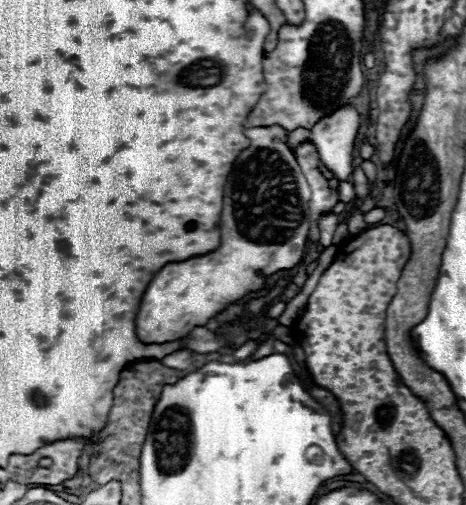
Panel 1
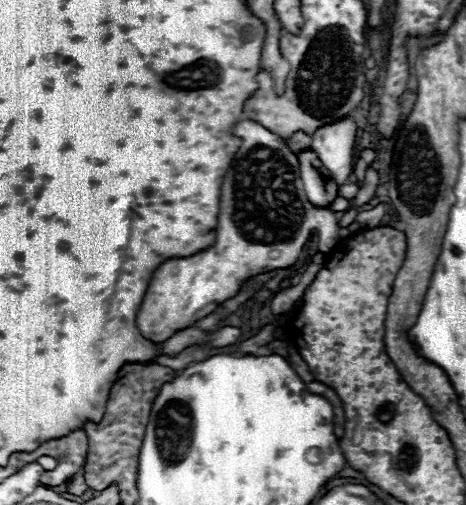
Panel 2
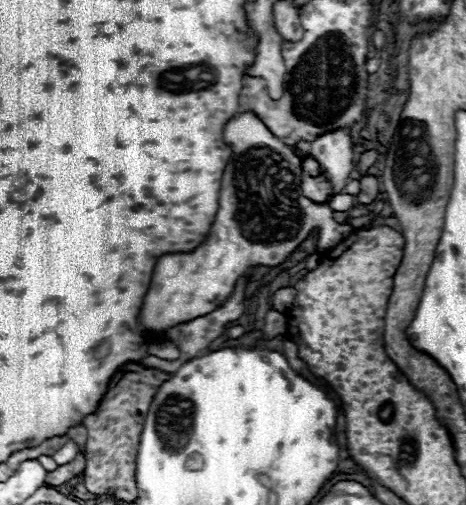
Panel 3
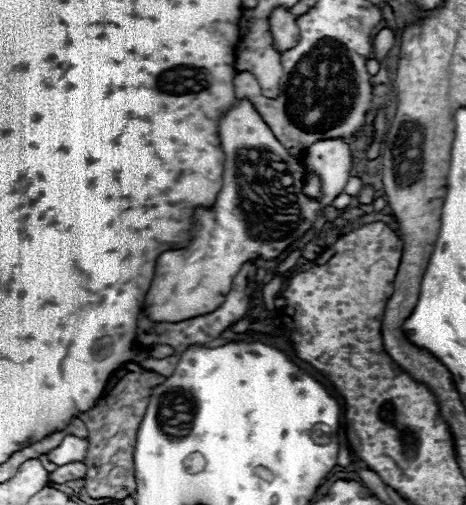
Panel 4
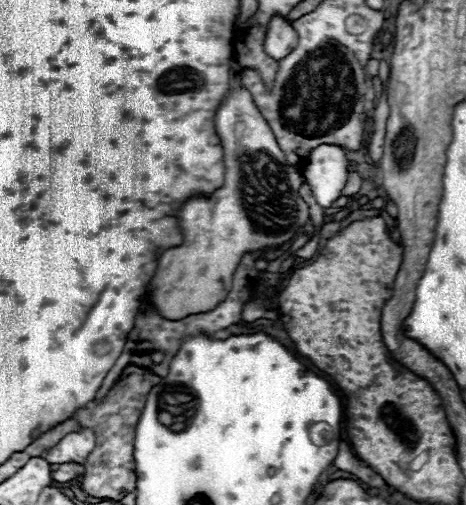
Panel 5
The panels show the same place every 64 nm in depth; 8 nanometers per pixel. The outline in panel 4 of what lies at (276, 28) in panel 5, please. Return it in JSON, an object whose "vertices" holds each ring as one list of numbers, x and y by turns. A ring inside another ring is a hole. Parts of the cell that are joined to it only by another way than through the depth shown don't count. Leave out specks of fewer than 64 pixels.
{"vertices":[[276,8,272,12,270,26,272,26,272,46,276,46,276,50,280,50,280,54,284,50,290,50,292,46,296,46,296,42,300,40,300,30,296,26,296,18,284,8]]}

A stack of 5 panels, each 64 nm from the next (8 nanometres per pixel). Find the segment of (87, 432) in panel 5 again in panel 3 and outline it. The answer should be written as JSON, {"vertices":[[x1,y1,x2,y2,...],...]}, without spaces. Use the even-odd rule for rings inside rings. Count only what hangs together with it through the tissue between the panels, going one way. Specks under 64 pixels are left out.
{"vertices":[[68,440,60,450,56,450,54,454,52,454,52,458,54,458,54,462,56,464,64,464,64,462,72,462,72,458,76,458,76,454,80,452,80,448,78,448,78,444,76,442,72,442,72,440]]}

